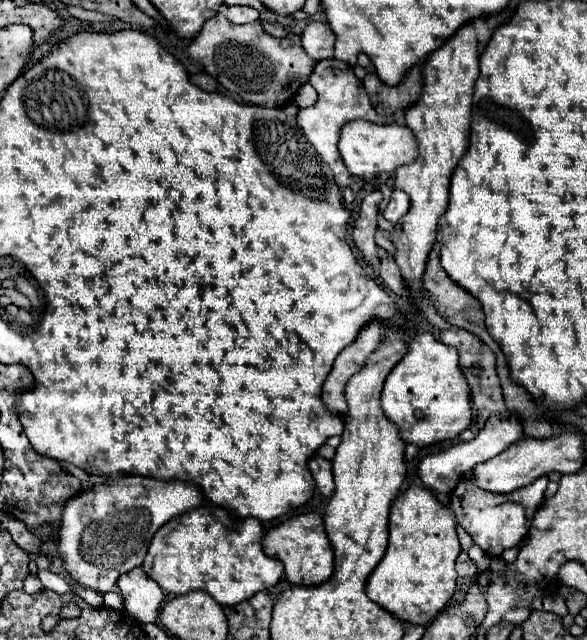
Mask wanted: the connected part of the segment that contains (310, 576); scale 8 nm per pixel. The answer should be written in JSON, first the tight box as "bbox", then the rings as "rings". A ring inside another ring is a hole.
{"bbox":[263,512,333,584],"rings":[[[305,512],[273,526],[263,538],[263,550],[285,564],[285,578],[291,584],[319,584],[333,574],[333,548],[327,540],[323,518],[317,512]]]}

